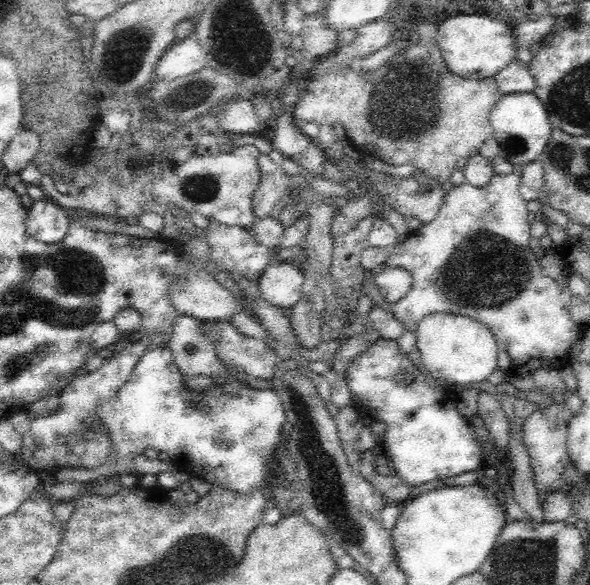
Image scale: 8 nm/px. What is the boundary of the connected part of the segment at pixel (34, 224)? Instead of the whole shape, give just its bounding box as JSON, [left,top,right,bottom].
[27,200,71,244]

